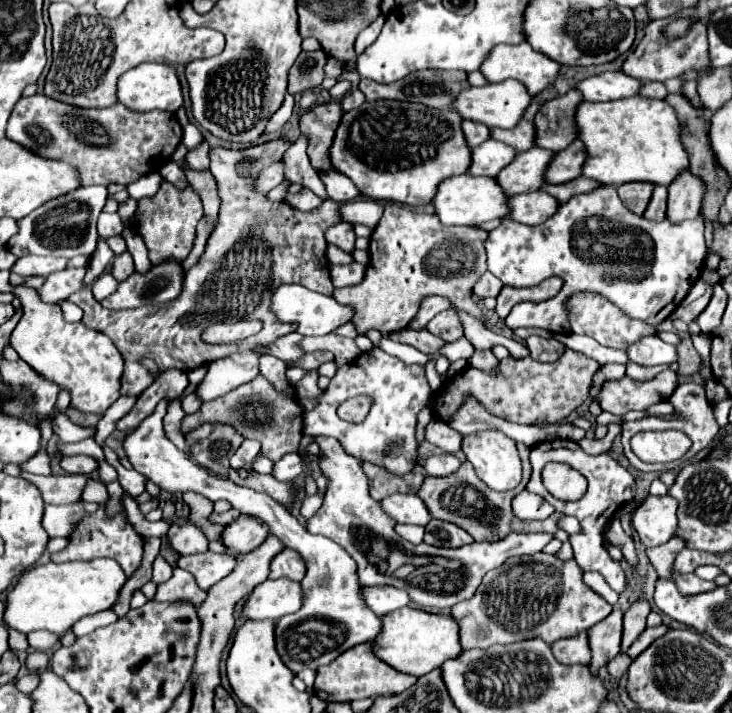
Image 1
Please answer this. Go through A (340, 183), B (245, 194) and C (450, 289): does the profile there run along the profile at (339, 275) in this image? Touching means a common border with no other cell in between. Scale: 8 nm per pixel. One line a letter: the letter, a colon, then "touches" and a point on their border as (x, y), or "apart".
A: apart
B: touches (330, 277)
C: touches (355, 284)

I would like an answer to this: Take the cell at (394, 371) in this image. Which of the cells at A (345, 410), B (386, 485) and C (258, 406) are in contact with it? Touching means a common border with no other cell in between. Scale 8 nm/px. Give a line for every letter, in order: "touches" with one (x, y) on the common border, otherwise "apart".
A: touches (349, 398)
B: touches (387, 470)
C: touches (302, 423)

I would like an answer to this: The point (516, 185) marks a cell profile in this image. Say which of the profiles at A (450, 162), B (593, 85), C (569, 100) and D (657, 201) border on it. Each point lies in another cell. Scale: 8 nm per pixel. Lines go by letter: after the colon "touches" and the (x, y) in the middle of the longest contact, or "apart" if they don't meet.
A: apart
B: apart
C: touches (544, 148)
D: apart

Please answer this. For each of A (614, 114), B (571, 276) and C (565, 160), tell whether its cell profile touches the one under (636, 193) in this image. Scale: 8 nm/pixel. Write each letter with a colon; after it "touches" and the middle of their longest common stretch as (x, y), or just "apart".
A: touches (638, 181)
B: touches (625, 206)
C: apart

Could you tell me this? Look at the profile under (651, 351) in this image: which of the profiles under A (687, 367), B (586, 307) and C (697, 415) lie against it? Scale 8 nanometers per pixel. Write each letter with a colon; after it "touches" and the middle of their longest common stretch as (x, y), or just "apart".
A: touches (676, 353)
B: touches (639, 340)
C: apart

